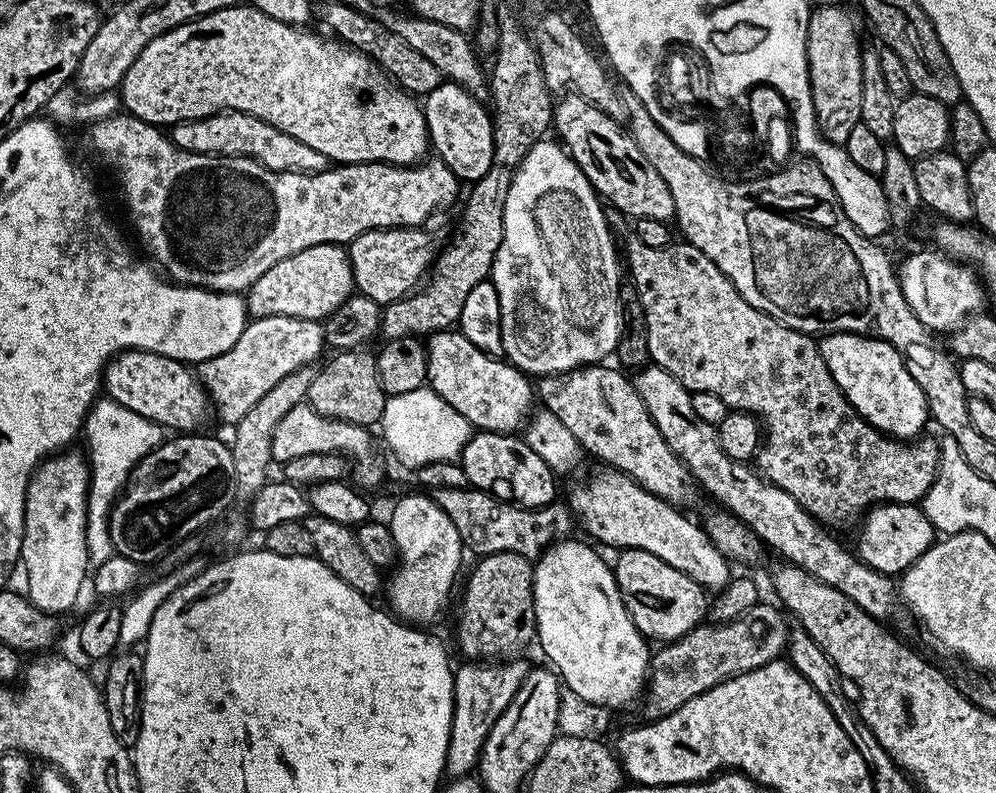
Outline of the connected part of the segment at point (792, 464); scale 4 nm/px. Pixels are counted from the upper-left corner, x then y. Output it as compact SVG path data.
M635 238L629 240L628 268L632 271L631 283L638 290L646 314L651 363L664 368L670 374L674 374L674 378L678 378L678 382L682 382L682 386L687 388L689 392L718 394L718 398L722 398L722 402L726 402L726 406L730 410L749 412L760 421L766 429L766 435L763 437L759 450L756 451L754 467L768 483L786 490L786 494L790 494L790 498L798 501L815 520L828 526L840 524L843 520L852 520L856 515L859 517L877 504L914 504L923 501L930 486L936 481L936 471L940 465L940 446L935 439L917 438L911 442L905 442L897 440L895 436L887 436L886 433L879 432L873 424L866 422L857 414L854 406L850 406L850 402L834 382L834 378L822 358L817 341L811 335L787 328L770 314L750 306L750 302L746 302L746 298L742 298L742 294L738 294L738 290L732 285L730 278L726 278L726 274L722 274L722 270L718 270L718 266L714 266L714 262L710 262L710 258L706 258L706 254L702 254L702 250L698 250L693 244L669 242L665 248L651 248L641 240Z

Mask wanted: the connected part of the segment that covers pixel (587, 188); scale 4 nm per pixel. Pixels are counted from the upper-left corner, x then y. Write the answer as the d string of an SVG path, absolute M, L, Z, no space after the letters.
M551 139L538 141L526 158L522 158L522 166L514 174L510 194L506 194L502 246L498 246L490 277L494 290L498 290L498 310L502 312L503 359L532 378L556 376L559 372L607 361L604 359L615 353L624 321L620 313L620 268L616 265L616 248L604 217L605 205L586 174Z

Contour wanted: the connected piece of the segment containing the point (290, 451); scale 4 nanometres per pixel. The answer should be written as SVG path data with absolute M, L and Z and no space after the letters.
M308 403L294 406L282 417L282 422L274 426L274 436L270 442L273 461L283 462L290 458L306 458L306 454L337 453L350 462L350 476L355 487L376 488L384 480L384 460L376 449L376 440L363 424L351 424L318 414Z

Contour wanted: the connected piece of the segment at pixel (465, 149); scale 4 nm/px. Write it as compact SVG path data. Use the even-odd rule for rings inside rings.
M442 82L430 95L423 97L422 107L431 151L443 164L450 166L457 180L471 182L482 178L482 174L490 170L490 158L494 158L489 109L461 84L451 82Z

